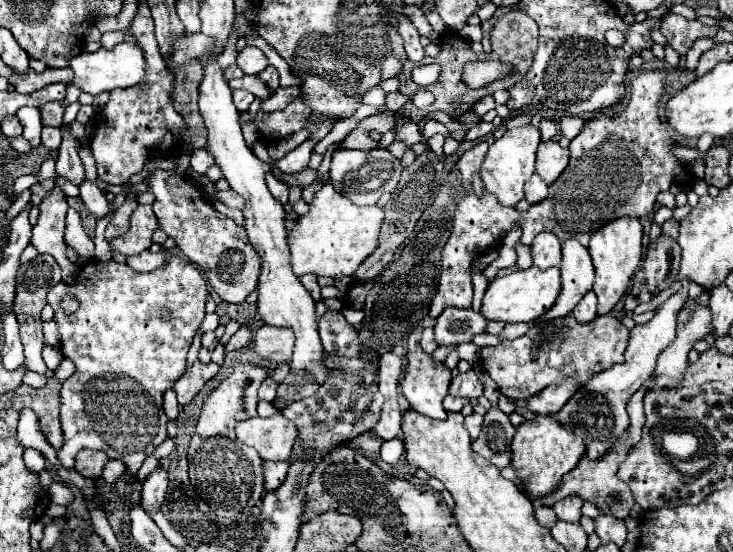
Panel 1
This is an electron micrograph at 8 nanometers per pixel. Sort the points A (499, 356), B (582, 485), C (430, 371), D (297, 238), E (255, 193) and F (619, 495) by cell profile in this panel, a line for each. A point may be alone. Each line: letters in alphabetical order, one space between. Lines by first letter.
A
B F
C
D
E

